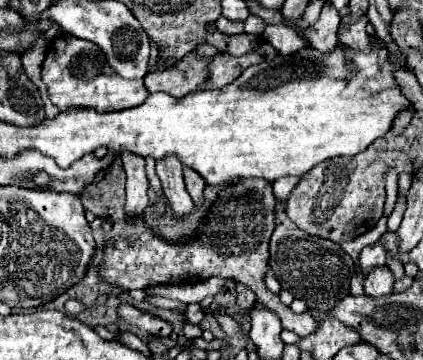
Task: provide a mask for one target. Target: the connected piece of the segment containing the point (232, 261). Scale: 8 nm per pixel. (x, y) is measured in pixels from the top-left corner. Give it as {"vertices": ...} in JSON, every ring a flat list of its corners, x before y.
{"vertices":[[250,178,240,180,224,188,214,206,208,212,208,222,194,234,188,244,172,246,162,238,144,232,142,238,134,244,116,240,106,246,104,264,100,266,102,276,112,286,126,290,132,288,150,288,156,284,182,284,182,282,200,282,212,276,232,278,246,284,254,290,256,300,280,316,286,330,296,332,298,336,308,336,316,332,318,322,308,314,294,314,288,306,278,302,278,296,264,286,264,274,268,270,268,242,274,230,274,194,272,184]]}

